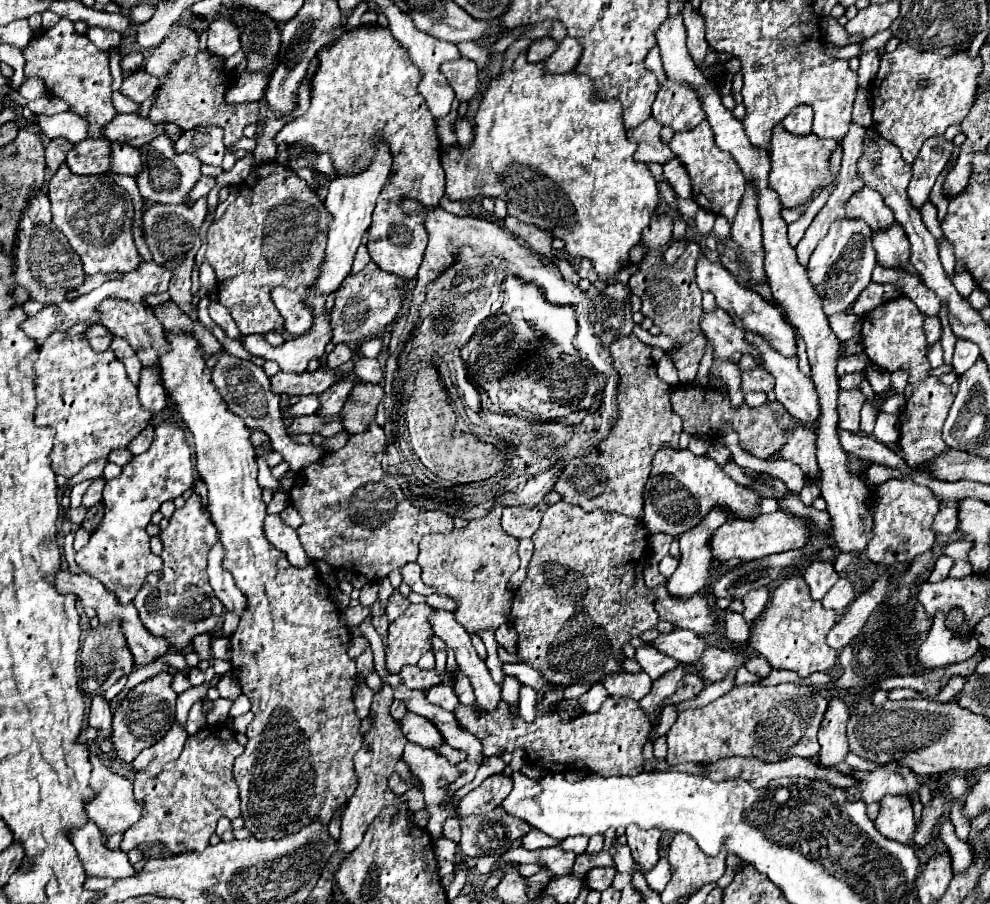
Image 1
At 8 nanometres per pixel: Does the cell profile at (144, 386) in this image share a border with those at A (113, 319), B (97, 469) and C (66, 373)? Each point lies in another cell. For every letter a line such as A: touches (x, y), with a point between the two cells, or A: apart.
A: touches (150, 366)
B: apart
C: touches (140, 403)

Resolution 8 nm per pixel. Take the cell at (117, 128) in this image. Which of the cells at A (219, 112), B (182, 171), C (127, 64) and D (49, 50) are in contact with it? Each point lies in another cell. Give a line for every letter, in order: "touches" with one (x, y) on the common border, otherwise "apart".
A: touches (158, 121)
B: touches (151, 140)
C: apart
D: touches (107, 125)

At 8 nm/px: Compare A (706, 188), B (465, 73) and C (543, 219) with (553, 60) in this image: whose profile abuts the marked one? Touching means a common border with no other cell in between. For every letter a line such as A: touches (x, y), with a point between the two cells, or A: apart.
A: apart
B: apart
C: touches (553, 74)

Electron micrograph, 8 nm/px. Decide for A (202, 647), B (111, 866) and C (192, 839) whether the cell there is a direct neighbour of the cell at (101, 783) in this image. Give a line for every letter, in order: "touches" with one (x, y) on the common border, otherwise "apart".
A: apart
B: touches (95, 823)
C: touches (140, 802)

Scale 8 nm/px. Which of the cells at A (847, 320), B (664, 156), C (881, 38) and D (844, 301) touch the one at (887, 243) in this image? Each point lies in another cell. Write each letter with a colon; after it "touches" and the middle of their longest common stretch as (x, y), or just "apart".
A: apart
B: apart
C: apart
D: touches (873, 247)

